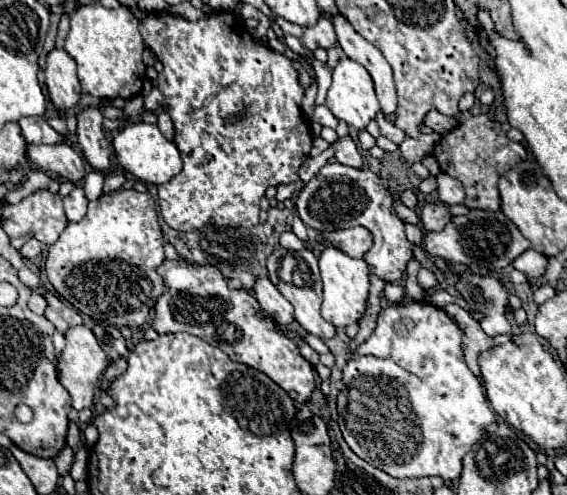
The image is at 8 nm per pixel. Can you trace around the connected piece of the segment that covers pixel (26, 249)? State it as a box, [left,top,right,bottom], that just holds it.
[21,239,47,261]

